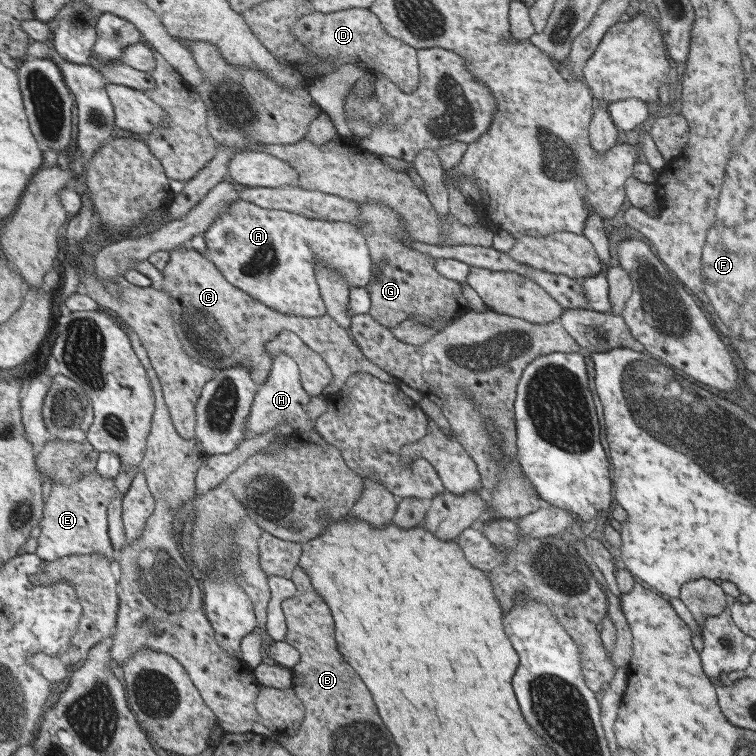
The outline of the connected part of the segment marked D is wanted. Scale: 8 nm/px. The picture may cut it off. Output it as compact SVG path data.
M347 8L337 12L322 13L313 11L300 16L292 25L292 33L296 39L306 46L310 53L320 59L327 59L330 63L339 59L343 63L365 64L371 74L385 76L394 85L399 86L401 93L409 94L419 89L419 74L417 73L417 59L412 45L389 36L379 18L367 8Z

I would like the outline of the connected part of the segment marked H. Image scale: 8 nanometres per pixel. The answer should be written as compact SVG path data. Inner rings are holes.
M277 355L271 359L268 378L257 389L252 399L251 414L248 415L244 428L244 441L253 438L256 434L268 432L278 424L288 424L292 431L312 430L314 421L307 417L308 393L303 388L296 362L287 355Z

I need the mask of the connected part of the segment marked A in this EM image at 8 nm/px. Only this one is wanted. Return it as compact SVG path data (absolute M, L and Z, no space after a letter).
M240 199L225 207L213 224L203 233L206 244L206 257L212 261L224 275L229 284L236 285L250 297L268 305L277 312L291 316L315 318L325 316L328 307L320 297L314 277L314 262L321 261L326 267L335 269L351 287L363 287L371 275L370 245L365 234L355 225L337 220L313 220L300 213L290 213L279 209L260 208L249 201Z

